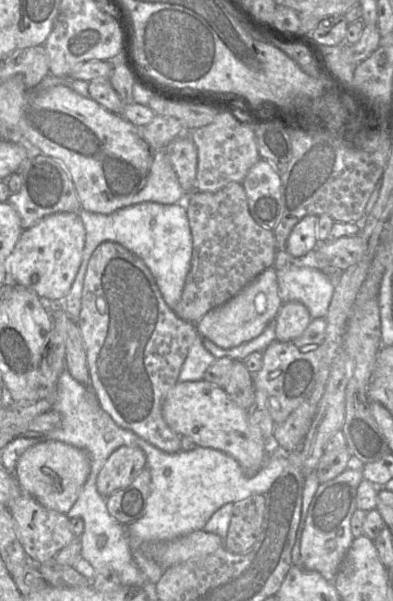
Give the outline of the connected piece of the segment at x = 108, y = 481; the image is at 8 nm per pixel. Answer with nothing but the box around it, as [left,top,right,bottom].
[97,446,147,497]

